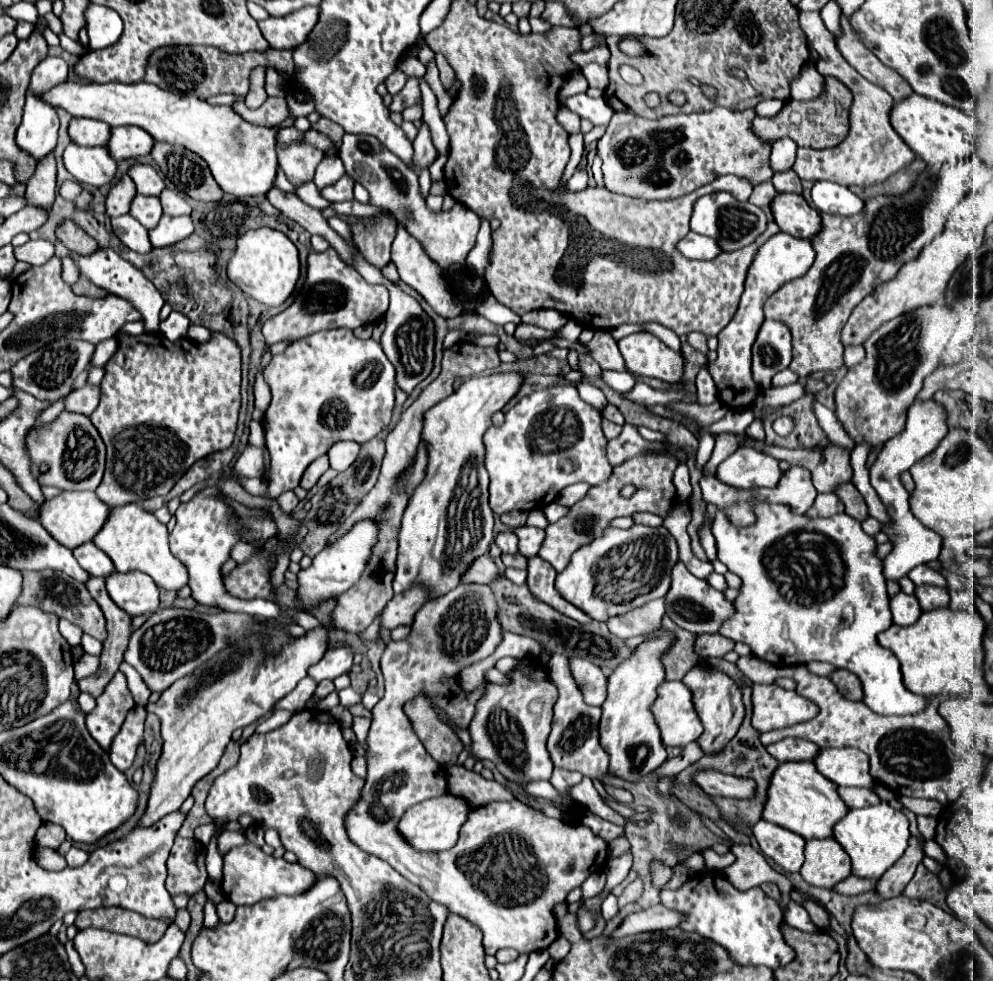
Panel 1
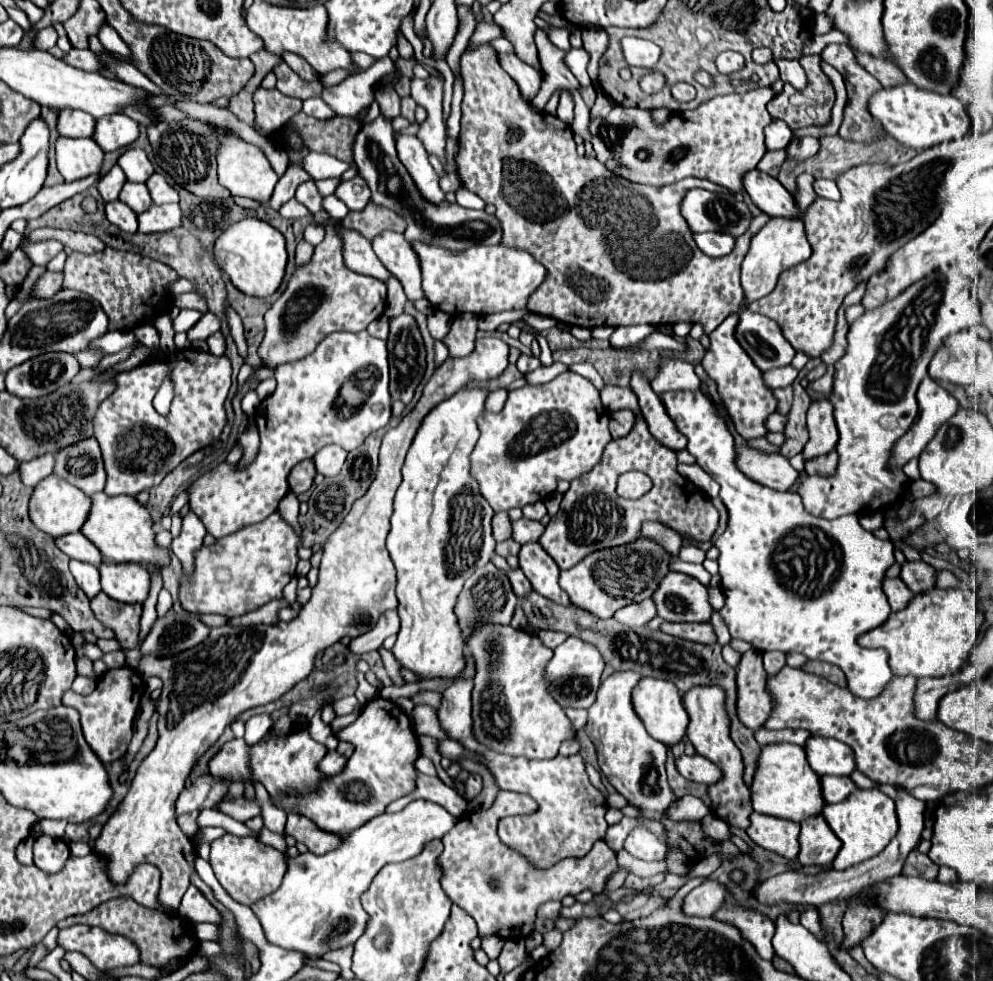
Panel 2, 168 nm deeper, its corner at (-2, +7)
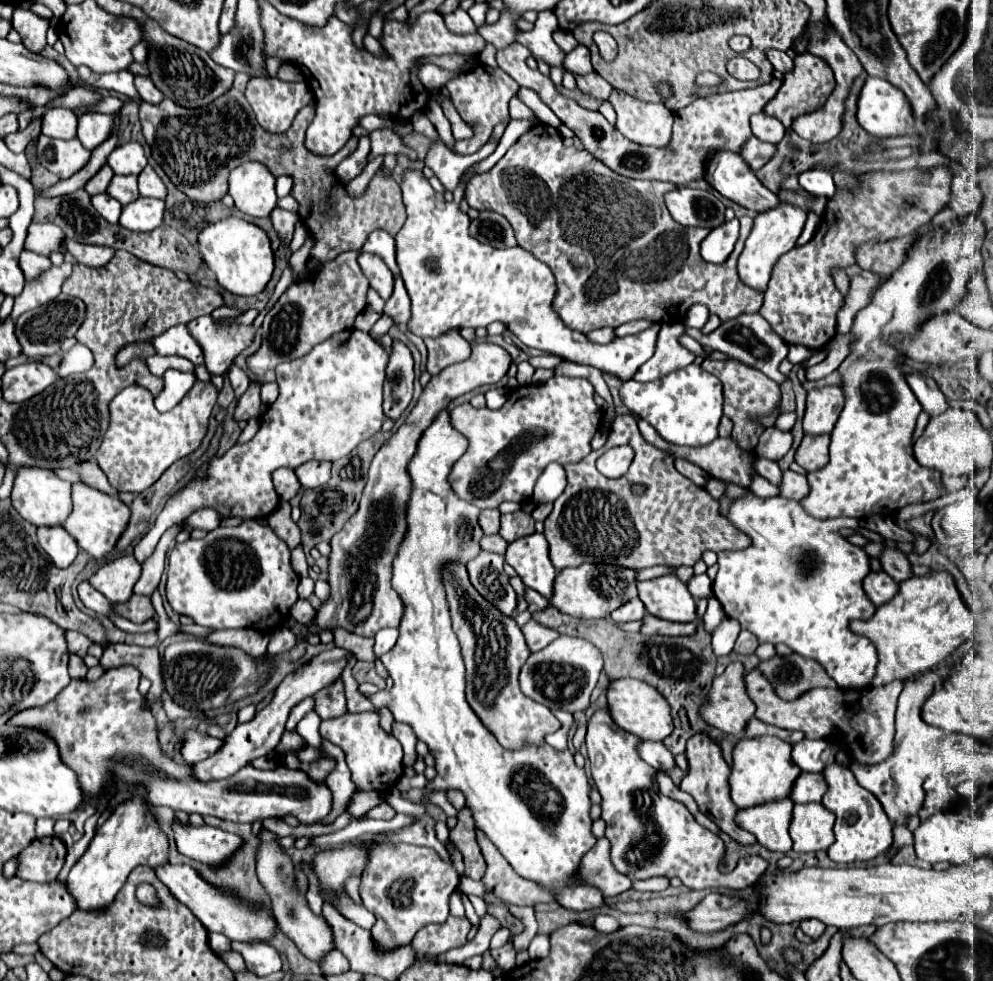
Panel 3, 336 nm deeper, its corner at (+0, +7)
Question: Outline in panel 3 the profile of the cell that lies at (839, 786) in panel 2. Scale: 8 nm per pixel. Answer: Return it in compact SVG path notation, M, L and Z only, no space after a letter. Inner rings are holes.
M802 773L792 789L794 803L820 803L828 791L828 783L822 773Z

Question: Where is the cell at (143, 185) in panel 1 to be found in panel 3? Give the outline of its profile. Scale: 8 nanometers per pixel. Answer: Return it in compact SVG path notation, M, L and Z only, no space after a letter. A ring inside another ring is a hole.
M124 143L108 157L108 165L116 175L140 175L146 163L148 161L140 143Z

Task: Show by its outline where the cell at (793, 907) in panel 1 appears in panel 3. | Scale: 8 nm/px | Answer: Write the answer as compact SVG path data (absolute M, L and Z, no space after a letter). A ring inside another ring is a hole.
M806 919L806 921L800 921L800 929L808 935L808 937L812 937L812 939L816 939L816 937L820 937L822 935L822 931L824 931L824 923L822 921L816 921L816 919Z

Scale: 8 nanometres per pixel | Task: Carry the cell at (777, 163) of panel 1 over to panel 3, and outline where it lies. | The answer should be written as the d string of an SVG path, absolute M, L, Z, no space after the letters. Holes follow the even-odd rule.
M758 113L756 117L752 117L750 121L752 125L752 133L760 139L760 141L768 141L768 143L780 143L786 135L786 129L780 121L764 115L764 113Z

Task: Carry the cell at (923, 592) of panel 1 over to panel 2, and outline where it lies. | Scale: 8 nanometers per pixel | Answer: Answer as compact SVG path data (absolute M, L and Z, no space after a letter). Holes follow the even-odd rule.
M906 561L902 565L900 579L908 589L912 589L912 593L924 593L934 587L934 573L936 569L924 561Z

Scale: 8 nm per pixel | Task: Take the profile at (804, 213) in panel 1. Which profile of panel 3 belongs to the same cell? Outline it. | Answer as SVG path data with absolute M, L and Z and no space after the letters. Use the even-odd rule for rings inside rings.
M716 153L716 161L708 165L706 181L720 195L758 213L774 209L780 203L778 195L764 187L746 161L736 153Z

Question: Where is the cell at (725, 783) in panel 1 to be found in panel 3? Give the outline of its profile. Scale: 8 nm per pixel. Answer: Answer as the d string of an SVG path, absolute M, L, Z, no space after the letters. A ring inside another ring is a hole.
M642 741L640 743L640 757L644 757L644 761L648 761L648 765L656 767L658 771L668 771L668 769L676 767L674 755L662 743Z

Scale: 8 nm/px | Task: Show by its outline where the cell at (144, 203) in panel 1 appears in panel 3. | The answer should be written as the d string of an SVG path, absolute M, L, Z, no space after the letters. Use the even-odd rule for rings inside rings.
M114 175L112 185L106 191L110 197L120 201L122 205L128 205L140 197L136 189L136 177L134 175Z

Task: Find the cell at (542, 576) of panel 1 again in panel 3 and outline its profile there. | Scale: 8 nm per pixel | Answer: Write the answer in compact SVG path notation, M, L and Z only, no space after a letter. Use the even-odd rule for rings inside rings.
M532 533L524 539L512 541L504 559L514 567L526 587L538 591L546 599L552 597L556 569L550 563L548 543L542 533Z

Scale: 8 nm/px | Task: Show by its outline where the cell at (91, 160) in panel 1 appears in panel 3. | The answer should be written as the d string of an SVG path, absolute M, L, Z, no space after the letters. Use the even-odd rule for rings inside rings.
M40 135L38 139L40 163L60 179L68 179L78 173L90 161L90 155L92 153L78 139L62 141L46 135Z

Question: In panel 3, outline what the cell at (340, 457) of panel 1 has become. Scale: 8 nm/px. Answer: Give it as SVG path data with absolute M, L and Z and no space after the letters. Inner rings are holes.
M306 461L296 469L296 475L304 489L314 489L330 479L330 469L332 469L330 461Z

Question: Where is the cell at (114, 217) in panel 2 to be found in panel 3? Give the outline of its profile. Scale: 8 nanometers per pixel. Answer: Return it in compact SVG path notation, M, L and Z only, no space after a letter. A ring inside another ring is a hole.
M102 193L102 195L92 197L92 205L94 205L94 209L96 209L108 223L118 225L120 213L122 213L122 205L120 205L116 199L112 199L112 197L108 197L106 193Z

